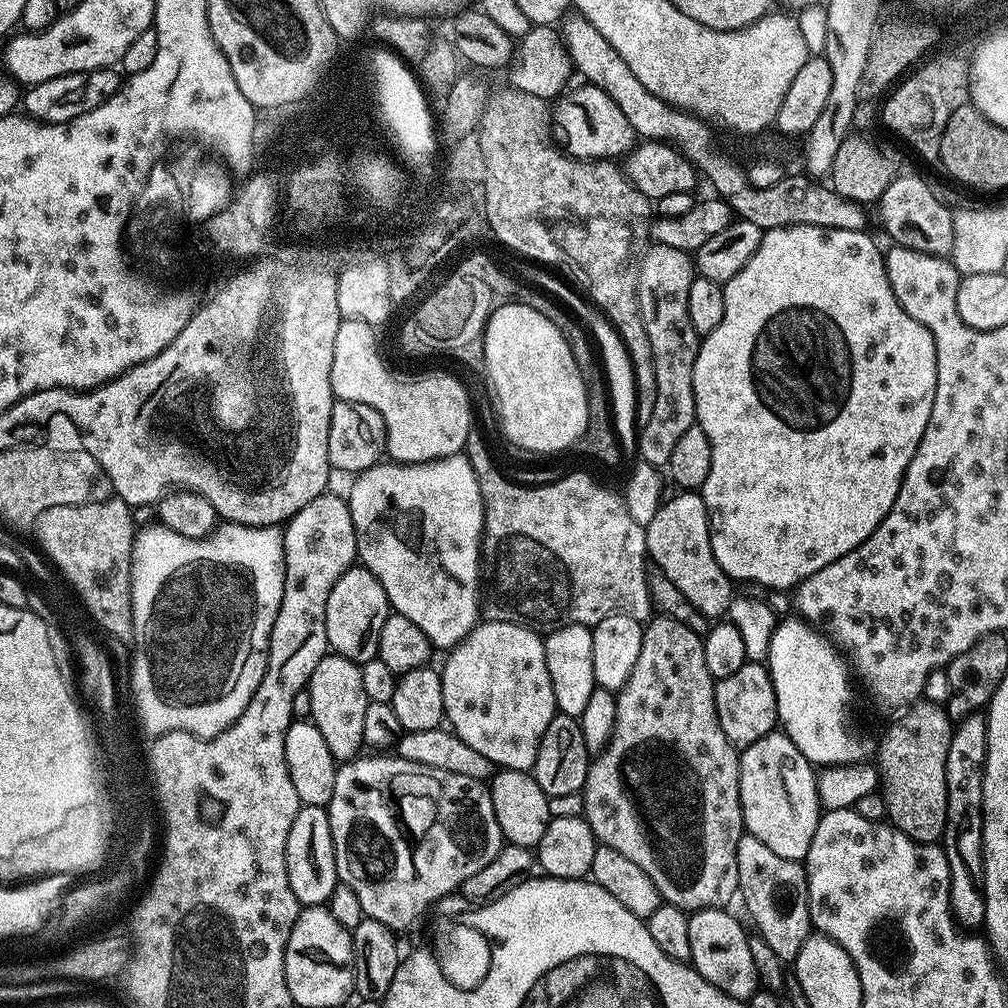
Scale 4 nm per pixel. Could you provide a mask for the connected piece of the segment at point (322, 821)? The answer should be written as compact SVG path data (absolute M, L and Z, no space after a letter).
M305 804L294 818L294 826L290 826L290 834L286 838L286 874L290 882L290 890L294 890L294 898L298 898L301 906L327 905L338 883L336 879L336 855L332 845L327 807L319 808Z

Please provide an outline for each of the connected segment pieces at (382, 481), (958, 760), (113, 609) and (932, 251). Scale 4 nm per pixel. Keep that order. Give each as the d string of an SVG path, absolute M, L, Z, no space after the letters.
M457 454L448 456L445 460L435 460L429 464L398 464L395 462L381 462L375 468L367 468L359 473L352 484L352 493L347 493L348 509L354 522L356 531L356 555L359 563L371 570L374 578L382 582L382 590L386 590L389 605L395 611L401 612L426 638L432 643L433 649L452 650L461 641L472 635L480 616L480 556L482 560L482 541L484 538L484 499L480 493L480 483L475 470L470 466L467 455Z
M967 715L952 734L950 754L946 756L946 830L942 847L950 870L950 898L952 915L967 929L983 925L986 914L984 897L984 763L988 757L988 722L983 715Z
M94 500L74 506L54 506L42 513L35 522L34 533L40 539L44 552L60 567L59 574L65 581L74 580L84 599L91 604L92 612L116 635L128 637L132 633L132 528L133 509L125 500Z
M897 175L896 179L886 186L886 190L881 194L878 201L880 208L880 220L884 223L884 228L893 236L895 243L902 248L909 248L915 252L921 252L927 256L938 256L941 258L951 257L954 246L954 220L953 209L948 209L938 197L932 193L932 188L920 176Z

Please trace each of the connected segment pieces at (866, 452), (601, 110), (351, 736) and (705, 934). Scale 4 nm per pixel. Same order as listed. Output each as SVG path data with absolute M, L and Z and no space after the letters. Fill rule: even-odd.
M814 226L767 229L761 235L758 250L754 250L754 258L750 258L750 262L746 262L746 266L742 266L742 270L738 270L738 274L734 274L734 278L730 278L728 283L723 285L724 313L722 314L722 322L718 322L716 329L707 333L700 341L700 352L696 355L696 365L694 366L696 424L706 434L706 438L710 438L710 446L712 447L710 474L706 474L702 495L704 505L708 511L710 546L714 550L714 558L718 562L718 566L722 566L724 573L734 582L753 580L754 583L761 584L764 588L789 588L789 590L792 590L803 583L804 580L813 576L818 570L830 566L830 562L850 554L850 550L854 550L862 542L866 542L866 538L870 538L870 534L874 534L874 530L882 522L882 518L886 518L890 506L894 506L894 502L898 498L898 490L902 486L902 478L918 450L918 442L922 442L926 422L930 422L930 410L934 410L934 394L936 393L936 379L938 378L934 338L930 334L930 330L926 330L926 326L922 326L922 322L910 318L910 314L906 314L906 310L902 310L902 306L888 281L886 260L882 255L882 248L880 252L879 246L868 235L867 231L851 232L850 230L815 228Z
M583 86L572 97L568 104L557 110L560 128L568 139L567 151L581 160L598 160L601 158L623 157L632 151L638 137L635 130L626 122L626 114L614 106L614 102L602 90Z
M329 654L318 662L314 674L308 680L310 690L311 721L322 730L330 754L338 762L353 759L356 747L364 744L363 726L365 725L366 708L369 703L366 690L362 690L360 665L344 656Z
M698 908L689 915L691 965L706 982L735 1000L751 1001L758 991L754 958L750 958L749 933L724 908Z

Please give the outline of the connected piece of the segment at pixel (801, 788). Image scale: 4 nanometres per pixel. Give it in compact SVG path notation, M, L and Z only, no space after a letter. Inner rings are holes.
M780 730L767 732L758 738L758 742L740 752L740 808L744 811L744 827L754 838L766 842L766 846L770 846L770 850L774 850L774 854L779 854L781 858L803 861L808 855L810 842L822 815L816 777L812 763Z

